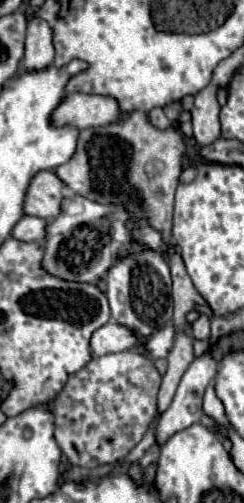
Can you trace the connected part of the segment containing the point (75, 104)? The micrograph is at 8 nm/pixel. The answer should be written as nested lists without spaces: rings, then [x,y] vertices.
[[[69,94],[55,110],[55,124],[71,124],[79,130],[119,120],[121,108],[115,98],[99,94]]]

